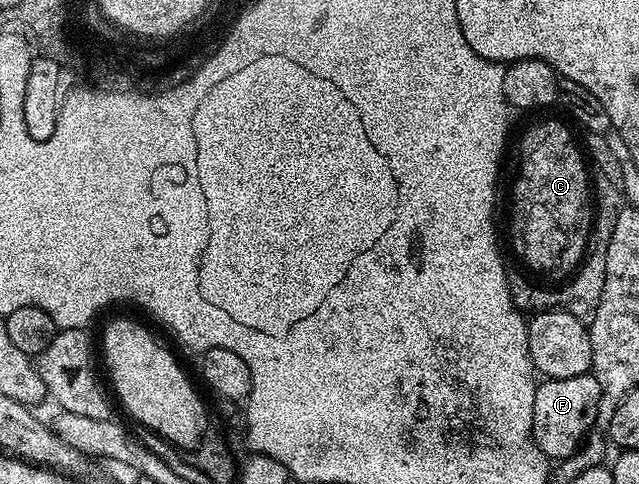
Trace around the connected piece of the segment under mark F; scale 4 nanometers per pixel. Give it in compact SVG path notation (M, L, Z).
M592 375L561 380L541 379L534 394L534 422L532 437L544 451L544 455L553 461L565 460L578 451L583 439L592 430L598 414L600 387Z

